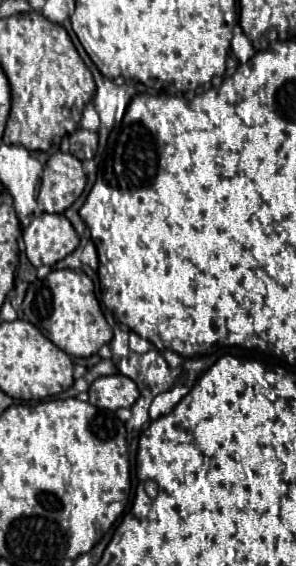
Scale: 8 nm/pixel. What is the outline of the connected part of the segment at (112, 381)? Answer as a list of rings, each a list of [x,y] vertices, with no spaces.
[[[125,375],[99,377],[89,387],[89,403],[99,409],[117,411],[121,407],[131,407],[139,397],[137,385]]]

